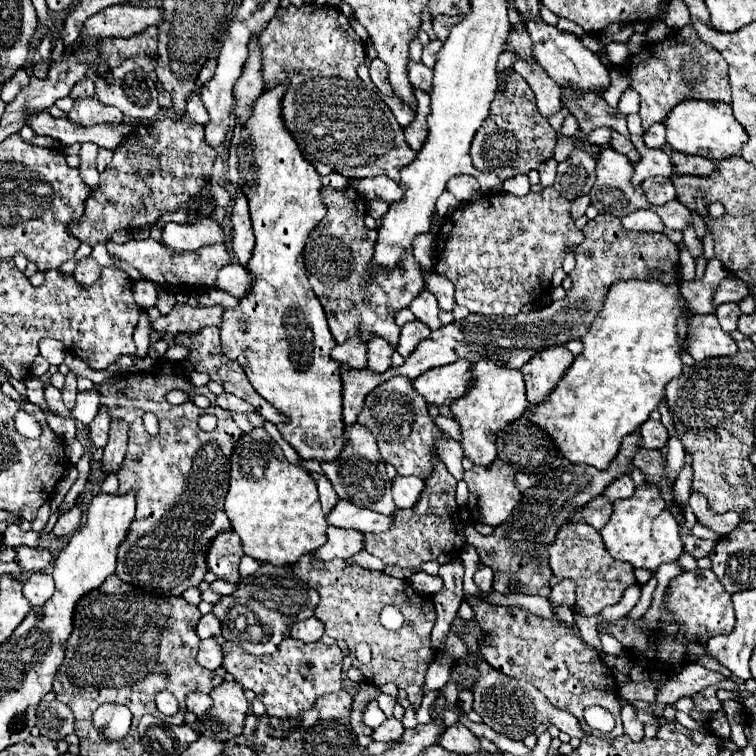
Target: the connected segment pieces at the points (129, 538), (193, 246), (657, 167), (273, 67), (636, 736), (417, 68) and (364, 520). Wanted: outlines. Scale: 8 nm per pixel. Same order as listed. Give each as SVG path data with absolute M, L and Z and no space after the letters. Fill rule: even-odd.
M163 370L157 372L129 372L121 374L117 378L105 380L101 384L95 384L95 390L101 394L101 406L107 408L111 420L121 419L129 422L129 438L127 438L127 454L121 470L117 472L119 478L119 492L135 492L137 500L137 512L135 520L131 522L131 528L119 546L117 552L117 570L115 574L137 588L143 588L147 592L165 594L165 596L181 596L185 588L199 586L203 582L203 576L207 572L207 548L211 546L211 540L219 532L231 530L229 518L223 510L223 502L229 488L229 470L231 470L231 454L241 438L241 428L235 424L229 412L219 408L219 426L215 432L203 432L197 426L197 418L205 412L193 404L193 396L205 394L213 400L211 414L217 412L215 396L209 392L209 388L195 388L189 384L187 378L177 374L165 374ZM169 390L185 390L189 400L179 406L171 406L165 400L165 394ZM153 412L159 418L159 434L149 436L143 428L143 414Z
M203 218L191 226L181 226L181 224L169 222L161 232L161 244L171 254L193 252L193 250L199 250L201 246L217 244L223 240L225 240L225 236L223 236L221 224L217 224L211 218Z
M630 135L630 140L641 154L641 160L635 164L635 172L633 172L633 184L641 186L645 178L649 176L665 176L669 178L673 174L673 166L671 160L665 152L659 150L649 150L643 141L643 135Z
M305 4L303 8L279 8L275 20L259 36L261 58L263 58L263 90L275 88L277 82L285 82L289 78L289 88L281 100L281 112L285 128L295 138L303 158L321 174L327 176L331 172L339 172L345 178L375 178L389 176L399 184L399 168L411 164L417 152L409 148L403 138L403 128L397 124L393 112L383 102L375 88L369 88L357 76L357 66L365 62L365 46L361 38L351 28L345 14L333 6Z
M625 704L621 708L621 720L623 720L623 728L625 728L625 734L631 738L631 740L643 740L643 724L637 720L633 708L629 704Z
M409 62L409 78L415 90L423 90L427 94L431 94L431 78L433 78L433 70L427 68L425 64L419 62Z
M339 500L327 514L327 522L337 528L351 528L357 532L385 532L393 516L383 516L367 508L359 508L349 500Z

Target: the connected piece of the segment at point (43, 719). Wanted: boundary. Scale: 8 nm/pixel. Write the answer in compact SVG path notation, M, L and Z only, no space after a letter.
M43 700L37 708L37 728L41 730L41 736L47 736L51 740L63 740L67 734L73 734L71 708L59 700Z

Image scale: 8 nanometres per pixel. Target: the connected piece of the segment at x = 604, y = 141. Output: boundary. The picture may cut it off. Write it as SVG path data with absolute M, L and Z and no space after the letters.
M595 128L589 136L583 136L581 134L581 138L585 138L589 144L597 144L597 146L601 146L601 148L607 148L609 146L609 142L611 142L611 132L613 132L613 128Z

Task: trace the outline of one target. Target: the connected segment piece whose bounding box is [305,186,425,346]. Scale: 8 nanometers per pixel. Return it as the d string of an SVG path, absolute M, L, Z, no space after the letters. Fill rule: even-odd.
M347 186L343 190L323 188L321 200L327 208L325 218L311 232L305 246L305 266L313 292L325 308L329 330L337 344L343 344L347 338L357 336L365 342L373 336L385 338L391 346L397 346L399 330L381 330L383 326L395 326L395 312L409 308L411 300L425 290L421 266L417 264L413 252L407 252L399 266L390 272L377 268L373 263L375 236L377 230L369 230L363 224L363 214L357 214L357 204L349 202L347 196L359 196L355 188ZM370 273L374 279L370 278Z

